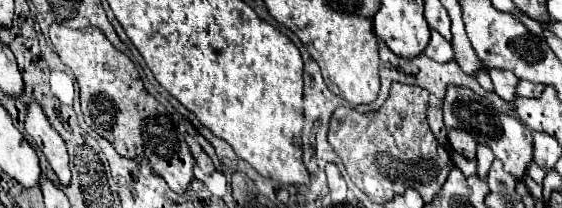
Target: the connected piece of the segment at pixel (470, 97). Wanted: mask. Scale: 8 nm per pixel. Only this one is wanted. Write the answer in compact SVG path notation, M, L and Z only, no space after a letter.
M457 85L447 87L447 93L441 101L441 111L443 111L443 123L447 129L463 129L471 133L477 143L493 149L495 157L501 159L503 169L507 173L515 175L517 179L525 175L525 169L529 161L533 159L533 151L531 151L533 137L531 137L531 131L527 131L525 125L517 117L509 117L505 113L495 111L495 105L489 99L479 97L471 89L457 87Z

